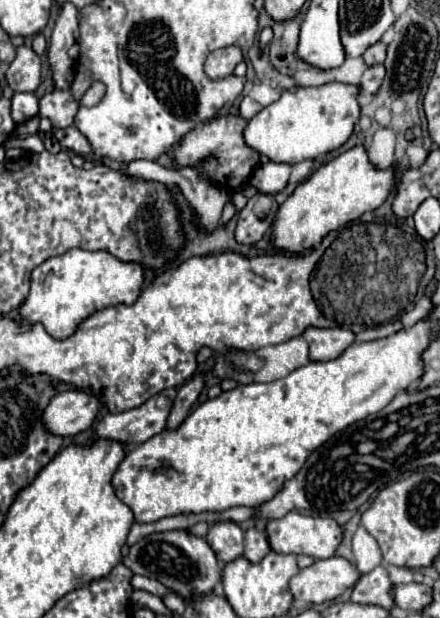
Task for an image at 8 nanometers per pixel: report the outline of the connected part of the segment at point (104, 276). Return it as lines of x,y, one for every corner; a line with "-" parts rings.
71,248
61,256
53,256
39,264
31,274
31,290
21,306
21,316
35,324
41,322
45,330
55,338
67,338
75,328
95,310
105,306
117,306
117,304
133,304
141,292
143,286
143,266
139,262
123,262
117,256
113,256
107,250
83,250
83,248

